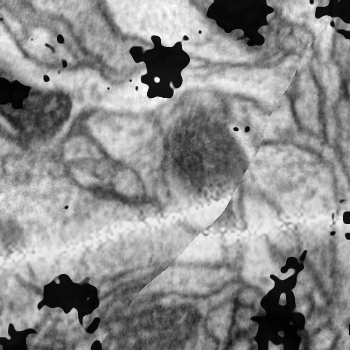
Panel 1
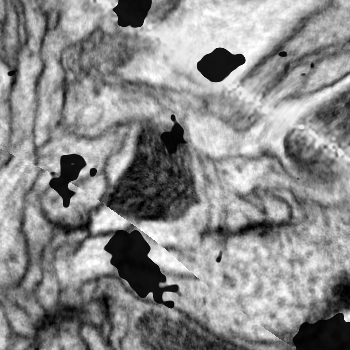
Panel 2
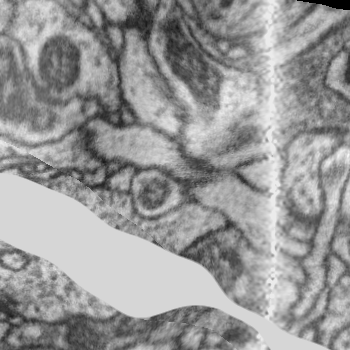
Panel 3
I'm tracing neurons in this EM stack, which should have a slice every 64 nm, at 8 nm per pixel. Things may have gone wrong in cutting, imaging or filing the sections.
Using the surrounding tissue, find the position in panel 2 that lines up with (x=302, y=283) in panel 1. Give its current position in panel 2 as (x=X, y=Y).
(x=45, y=271)

